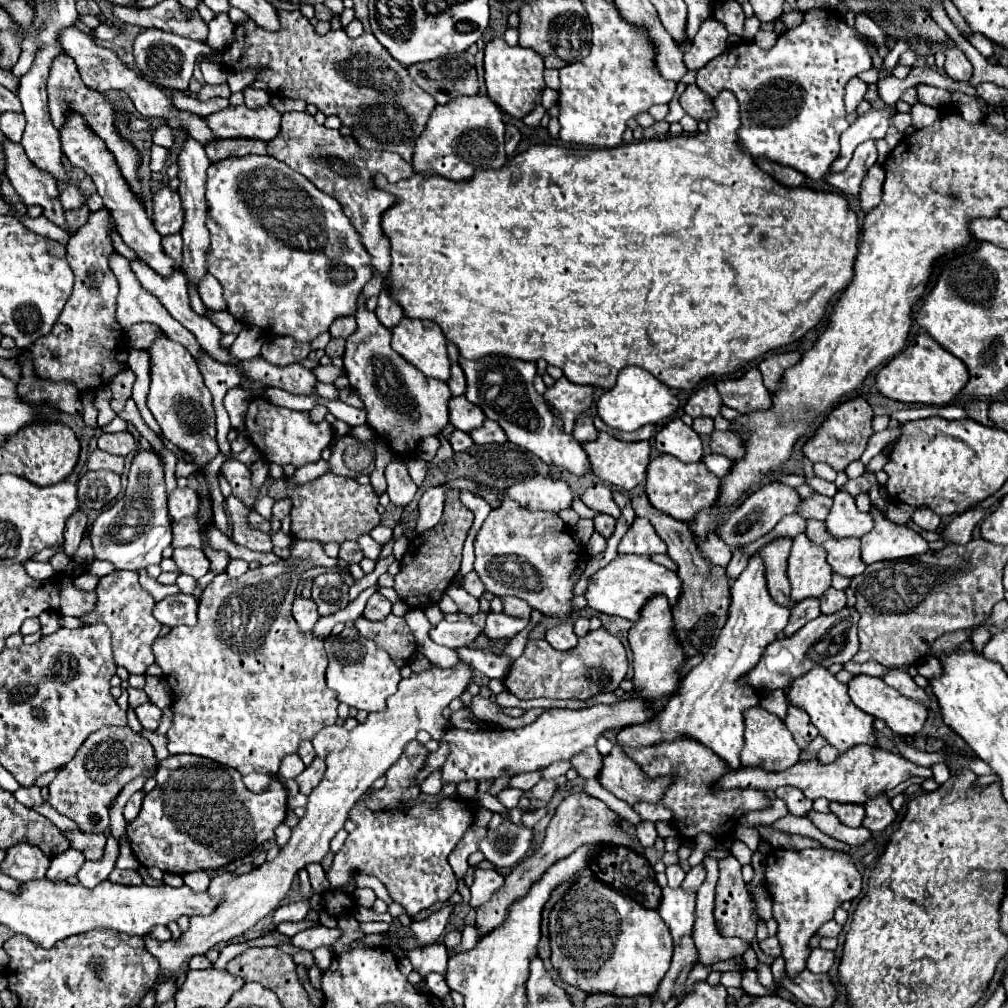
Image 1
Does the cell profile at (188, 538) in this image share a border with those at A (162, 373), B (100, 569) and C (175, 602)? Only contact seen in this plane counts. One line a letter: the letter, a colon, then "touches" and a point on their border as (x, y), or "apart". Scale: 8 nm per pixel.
A: touches (199, 530)
B: apart
C: apart

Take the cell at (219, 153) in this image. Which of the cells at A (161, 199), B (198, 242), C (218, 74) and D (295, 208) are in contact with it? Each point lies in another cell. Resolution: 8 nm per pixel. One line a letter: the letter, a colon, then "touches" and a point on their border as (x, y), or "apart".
A: apart
B: touches (206, 154)
C: apart
D: touches (239, 156)

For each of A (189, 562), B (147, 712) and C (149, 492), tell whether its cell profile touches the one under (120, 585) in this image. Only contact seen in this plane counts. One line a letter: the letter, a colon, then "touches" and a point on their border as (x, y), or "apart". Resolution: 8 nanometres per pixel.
A: apart
B: apart
C: touches (126, 570)

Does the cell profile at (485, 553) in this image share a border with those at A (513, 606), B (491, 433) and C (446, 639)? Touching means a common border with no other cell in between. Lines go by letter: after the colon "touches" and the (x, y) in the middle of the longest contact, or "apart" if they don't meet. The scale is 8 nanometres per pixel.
A: touches (520, 599)
B: apart
C: apart

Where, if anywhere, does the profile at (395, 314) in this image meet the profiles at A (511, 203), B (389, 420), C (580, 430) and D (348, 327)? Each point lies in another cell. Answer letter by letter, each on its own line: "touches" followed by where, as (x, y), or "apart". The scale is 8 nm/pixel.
A: touches (395, 301)
B: touches (380, 322)
C: apart
D: apart

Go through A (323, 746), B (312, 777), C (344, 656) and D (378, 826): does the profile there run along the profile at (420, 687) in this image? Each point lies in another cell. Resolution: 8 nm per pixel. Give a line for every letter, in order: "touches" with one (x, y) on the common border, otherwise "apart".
A: touches (342, 748)
B: touches (321, 778)
C: touches (387, 699)
D: touches (399, 757)

